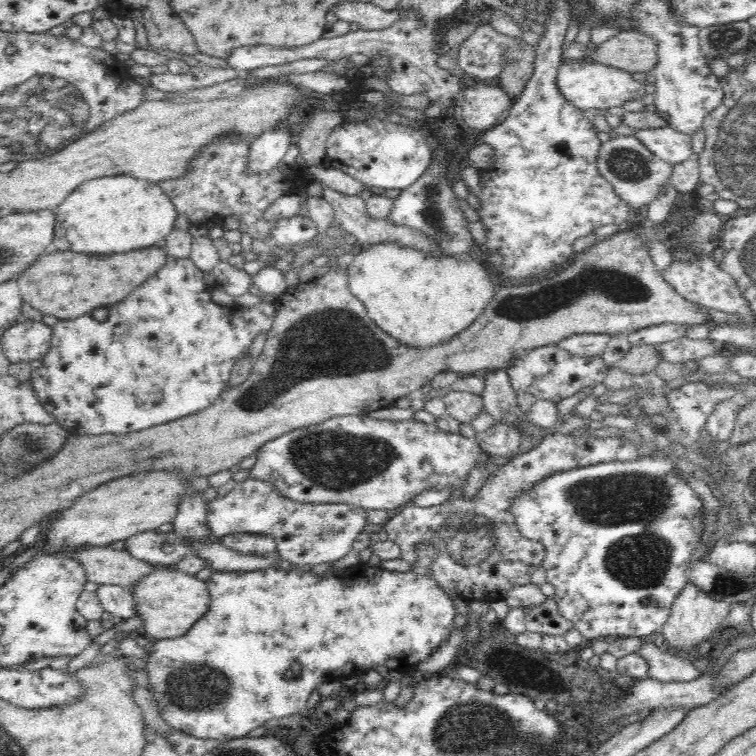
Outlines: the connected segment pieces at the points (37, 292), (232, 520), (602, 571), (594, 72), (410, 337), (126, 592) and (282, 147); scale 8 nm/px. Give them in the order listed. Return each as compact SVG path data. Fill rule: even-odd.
M144 248L136 252L124 252L120 256L90 256L76 252L54 252L35 260L15 280L23 301L43 315L56 316L60 320L91 314L94 308L108 307L124 300L130 292L162 268L167 252L161 248Z
M249 478L237 482L230 493L224 498L215 498L207 504L206 526L210 527L210 535L220 541L223 536L233 532L254 533L271 536L277 544L277 553L282 560L288 560L293 567L310 567L323 562L335 562L344 558L352 551L352 542L367 524L366 510L345 503L313 504L300 503L281 496L273 485L268 482L258 482Z
M657 451L649 456L642 455L631 461L610 461L582 468L574 468L564 472L556 472L543 477L513 501L511 514L516 519L518 529L527 539L540 541L547 551L541 566L545 569L544 580L555 587L555 601L560 615L566 617L580 632L585 641L600 638L617 638L638 636L642 639L656 630L660 630L668 620L674 600L682 592L688 581L687 572L691 567L690 558L700 542L702 532L702 517L705 512L704 502L700 496L684 481L681 471L676 467L674 460L660 456Z
M588 59L563 62L558 69L556 84L562 96L582 111L590 108L605 111L622 106L628 100L641 100L648 93L645 84L634 80L629 72Z
M400 243L362 248L347 269L350 292L364 303L368 316L388 335L412 347L449 341L466 330L495 295L482 264L469 257L437 257Z
M99 585L96 593L103 610L112 616L125 620L137 614L131 589L120 585Z
M272 128L262 132L260 136L249 148L250 168L248 172L253 175L254 172L273 171L282 164L284 155L288 152L290 144L296 139L288 129Z

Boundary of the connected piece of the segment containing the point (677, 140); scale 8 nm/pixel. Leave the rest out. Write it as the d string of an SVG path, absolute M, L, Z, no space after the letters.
M670 125L664 128L636 129L634 137L642 141L658 158L672 166L681 164L694 155L692 135L682 133Z

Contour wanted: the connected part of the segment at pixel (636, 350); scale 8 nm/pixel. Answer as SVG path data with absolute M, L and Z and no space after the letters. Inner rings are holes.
M631 345L624 358L613 366L636 377L655 371L660 362L662 359L655 345Z

